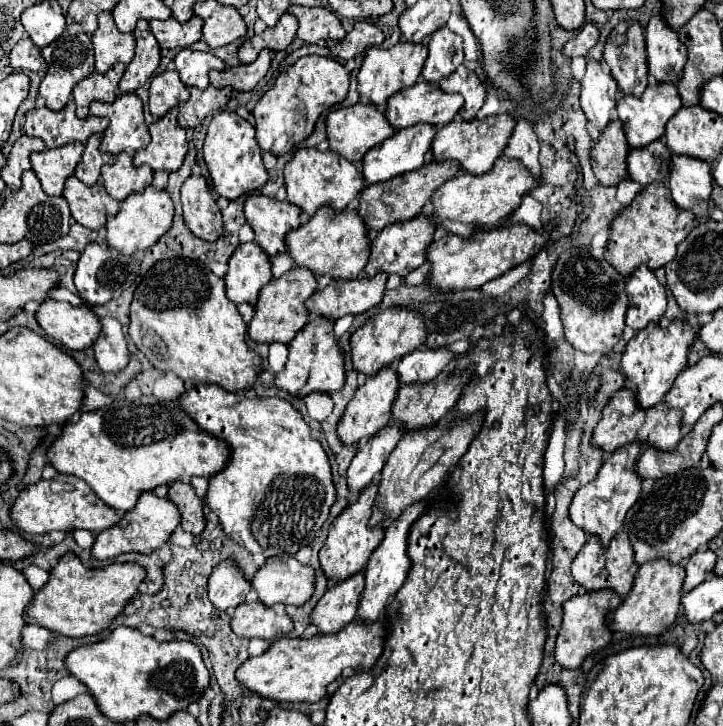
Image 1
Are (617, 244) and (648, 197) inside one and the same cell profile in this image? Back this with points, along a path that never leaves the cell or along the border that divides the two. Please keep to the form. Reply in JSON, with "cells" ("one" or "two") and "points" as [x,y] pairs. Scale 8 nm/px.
{"cells":"one","points":[[634,234]]}

